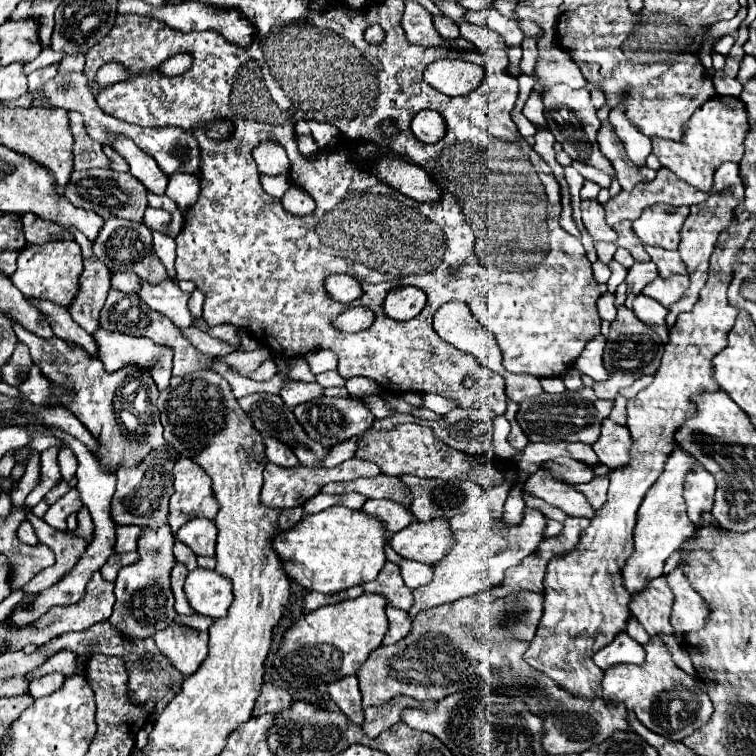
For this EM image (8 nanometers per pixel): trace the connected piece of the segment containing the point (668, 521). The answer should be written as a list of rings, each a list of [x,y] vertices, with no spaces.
[[[675,448],[665,464],[663,474],[657,478],[657,484],[653,484],[653,488],[649,488],[649,492],[637,512],[637,526],[635,526],[635,536],[633,536],[635,552],[631,554],[631,558],[627,560],[627,564],[623,568],[625,588],[631,594],[639,592],[649,580],[661,576],[665,560],[675,550],[681,548],[685,538],[695,534],[695,524],[689,520],[685,500],[683,500],[683,490],[685,490],[683,482],[685,482],[687,472],[695,464],[697,464],[697,460],[693,460],[693,456],[689,456],[689,452]]]

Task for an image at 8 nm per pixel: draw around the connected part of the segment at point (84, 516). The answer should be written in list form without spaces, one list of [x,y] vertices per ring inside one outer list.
[[[81,508],[77,512],[77,530],[75,530],[75,534],[77,536],[83,536],[87,540],[93,538],[93,520],[91,520],[87,508]]]

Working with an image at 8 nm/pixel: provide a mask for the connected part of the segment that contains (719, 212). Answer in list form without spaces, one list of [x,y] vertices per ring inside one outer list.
[[[725,188],[721,192],[711,194],[705,200],[705,204],[691,206],[691,212],[689,212],[689,216],[687,216],[683,228],[681,228],[681,242],[679,242],[679,254],[681,254],[681,258],[687,264],[687,270],[691,274],[691,286],[685,292],[685,296],[681,298],[681,302],[677,302],[677,304],[673,304],[673,308],[669,308],[669,314],[667,314],[667,324],[669,326],[675,324],[675,318],[677,318],[679,312],[689,312],[695,306],[695,302],[699,300],[699,292],[705,286],[705,280],[709,278],[709,272],[707,272],[709,270],[709,256],[715,248],[717,236],[719,236],[721,230],[725,230],[731,224],[733,210],[739,202],[741,202],[741,198],[737,198],[733,194],[733,188]]]

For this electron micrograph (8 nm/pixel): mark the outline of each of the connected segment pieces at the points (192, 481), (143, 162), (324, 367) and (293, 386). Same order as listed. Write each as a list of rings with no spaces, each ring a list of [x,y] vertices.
[[[187,456],[175,462],[175,494],[171,496],[169,526],[175,534],[191,518],[213,520],[219,512],[219,504],[211,490],[211,480],[199,464],[193,464]]]
[[[119,138],[113,148],[127,160],[127,164],[131,166],[131,174],[137,176],[145,188],[149,192],[155,192],[155,194],[165,194],[165,188],[167,188],[167,182],[169,182],[169,176],[165,176],[159,168],[157,168],[157,162],[151,158],[151,156],[145,156],[145,152],[141,152],[141,148],[137,148],[133,144],[133,140],[129,138]]]
[[[319,349],[315,352],[309,352],[309,354],[305,355],[305,358],[315,375],[328,370],[334,370],[338,364],[337,357],[330,350]]]
[[[287,382],[285,388],[279,394],[281,394],[281,398],[287,406],[295,408],[297,404],[321,398],[323,388],[317,382],[309,382],[309,384],[305,384],[305,382]]]

